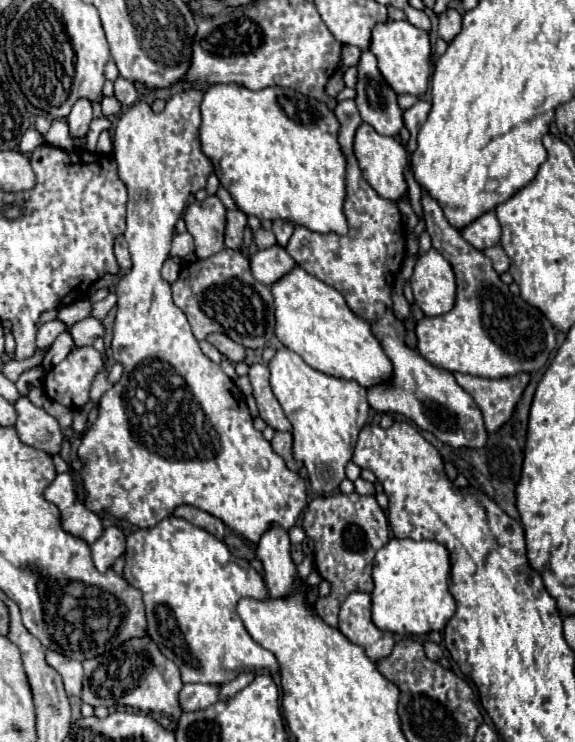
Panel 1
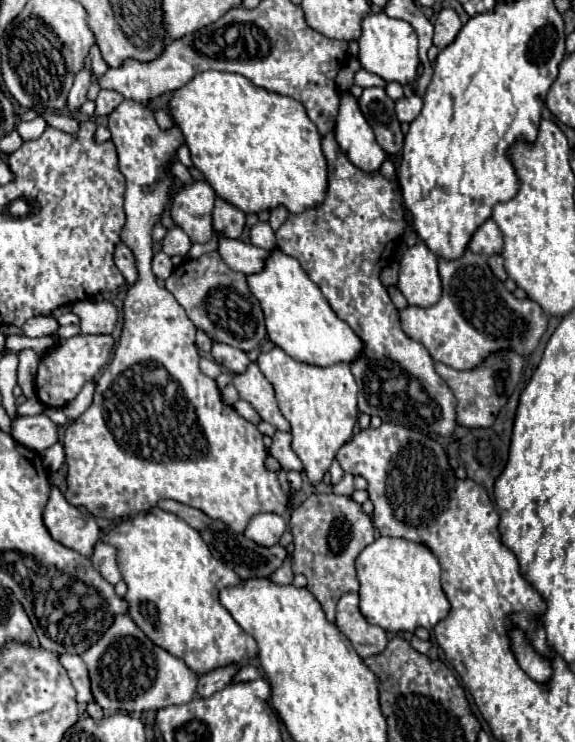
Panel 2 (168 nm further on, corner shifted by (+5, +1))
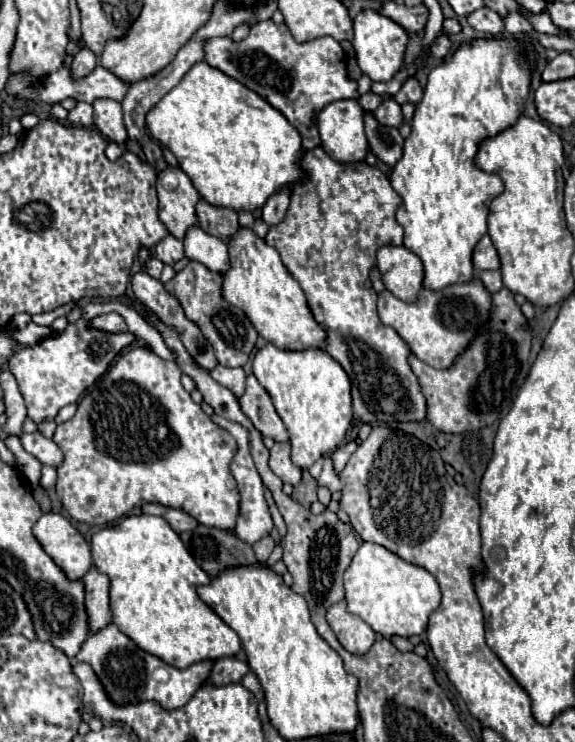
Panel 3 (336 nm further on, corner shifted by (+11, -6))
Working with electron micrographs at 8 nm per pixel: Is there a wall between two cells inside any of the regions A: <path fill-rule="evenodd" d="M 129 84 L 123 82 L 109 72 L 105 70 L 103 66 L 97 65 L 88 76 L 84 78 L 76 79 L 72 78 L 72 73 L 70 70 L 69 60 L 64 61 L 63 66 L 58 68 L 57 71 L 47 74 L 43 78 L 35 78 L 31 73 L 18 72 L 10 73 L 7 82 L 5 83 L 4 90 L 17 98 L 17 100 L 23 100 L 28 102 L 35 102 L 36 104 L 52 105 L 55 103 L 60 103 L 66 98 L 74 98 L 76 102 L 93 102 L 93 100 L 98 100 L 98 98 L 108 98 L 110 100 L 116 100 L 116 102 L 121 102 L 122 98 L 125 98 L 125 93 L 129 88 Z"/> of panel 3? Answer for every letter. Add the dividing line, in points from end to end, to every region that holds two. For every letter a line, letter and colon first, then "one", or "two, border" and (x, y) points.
A: one

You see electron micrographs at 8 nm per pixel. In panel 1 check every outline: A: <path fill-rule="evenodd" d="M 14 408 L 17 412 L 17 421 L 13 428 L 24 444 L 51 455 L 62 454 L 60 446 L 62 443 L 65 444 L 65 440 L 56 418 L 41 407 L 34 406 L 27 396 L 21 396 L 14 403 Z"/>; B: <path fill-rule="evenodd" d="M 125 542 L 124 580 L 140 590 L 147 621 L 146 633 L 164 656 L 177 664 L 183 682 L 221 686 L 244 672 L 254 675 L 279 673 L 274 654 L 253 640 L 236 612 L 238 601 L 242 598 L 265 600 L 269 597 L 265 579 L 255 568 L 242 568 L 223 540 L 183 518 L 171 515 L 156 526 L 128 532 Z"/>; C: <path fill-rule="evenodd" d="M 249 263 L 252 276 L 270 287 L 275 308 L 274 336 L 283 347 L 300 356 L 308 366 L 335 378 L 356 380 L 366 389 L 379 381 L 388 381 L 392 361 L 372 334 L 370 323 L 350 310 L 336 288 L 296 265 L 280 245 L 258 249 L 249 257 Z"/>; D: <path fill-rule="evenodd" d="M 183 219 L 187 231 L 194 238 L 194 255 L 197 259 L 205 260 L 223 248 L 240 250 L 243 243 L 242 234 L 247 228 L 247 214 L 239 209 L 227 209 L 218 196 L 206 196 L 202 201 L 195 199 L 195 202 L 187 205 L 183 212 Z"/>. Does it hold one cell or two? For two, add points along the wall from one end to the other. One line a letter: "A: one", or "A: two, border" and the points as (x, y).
A: one
B: one
C: two, border (297, 265), (283, 274), (269, 286)
D: two, border (227, 209), (224, 227), (225, 247)

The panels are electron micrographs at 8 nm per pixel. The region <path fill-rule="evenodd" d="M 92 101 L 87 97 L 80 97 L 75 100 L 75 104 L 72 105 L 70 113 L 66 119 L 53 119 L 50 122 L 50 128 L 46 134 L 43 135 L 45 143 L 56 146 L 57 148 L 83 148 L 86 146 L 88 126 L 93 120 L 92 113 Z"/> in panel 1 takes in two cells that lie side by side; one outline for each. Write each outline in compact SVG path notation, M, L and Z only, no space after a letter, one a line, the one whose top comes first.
M80 97L75 100L75 104L72 105L71 111L66 117L71 136L87 135L88 126L93 120L92 111L92 101L88 100L87 97Z
M53 119L50 122L50 128L46 134L43 135L45 143L56 146L57 148L83 148L86 146L87 135L71 136L68 123L66 119Z

